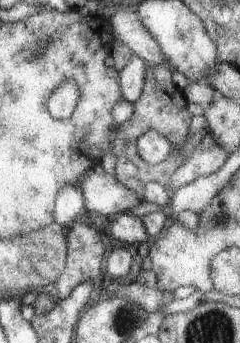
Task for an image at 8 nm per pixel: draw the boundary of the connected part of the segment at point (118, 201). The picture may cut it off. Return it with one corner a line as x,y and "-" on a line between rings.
100,163
89,172
81,186
85,196
85,210
102,218
112,214
119,216
145,202
144,196
139,196
121,184
115,175
105,172

